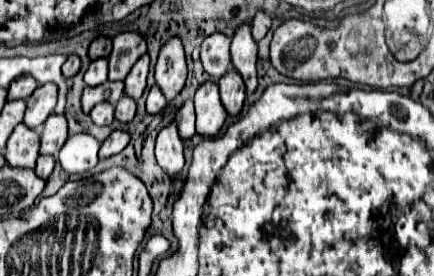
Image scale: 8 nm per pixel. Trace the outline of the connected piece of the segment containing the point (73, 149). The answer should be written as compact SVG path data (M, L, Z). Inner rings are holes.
M74 134L66 140L58 154L58 162L70 174L80 174L92 170L98 164L100 142L90 134Z

